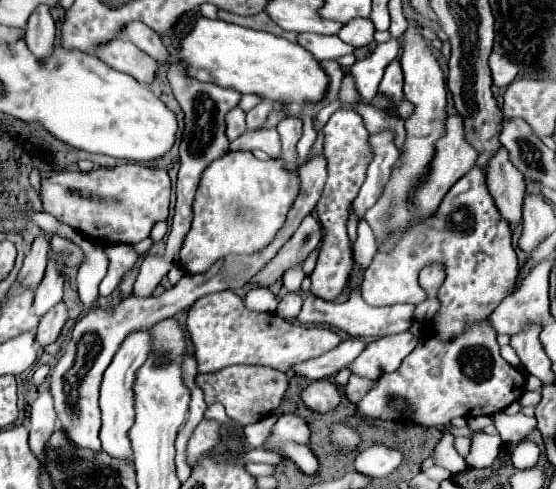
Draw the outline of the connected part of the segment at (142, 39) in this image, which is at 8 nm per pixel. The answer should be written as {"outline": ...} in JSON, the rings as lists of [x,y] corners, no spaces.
{"outline":[[[134,21],[134,23],[128,23],[128,27],[124,27],[122,31],[122,37],[132,41],[138,49],[142,49],[144,53],[148,53],[150,57],[154,57],[156,61],[164,63],[166,69],[168,69],[168,81],[172,85],[172,91],[174,91],[174,97],[178,99],[182,111],[184,111],[184,135],[182,135],[182,143],[180,143],[180,171],[178,171],[178,183],[176,183],[176,209],[174,209],[174,219],[172,219],[172,231],[168,235],[168,241],[166,241],[166,253],[164,253],[164,259],[168,263],[174,263],[176,265],[176,259],[178,259],[178,251],[180,251],[180,243],[184,239],[184,235],[190,231],[190,225],[192,225],[192,203],[194,203],[194,195],[196,195],[196,189],[198,189],[198,181],[200,181],[200,175],[204,171],[204,167],[208,167],[208,163],[212,163],[214,159],[218,159],[220,155],[224,155],[228,151],[228,139],[226,139],[226,123],[224,123],[224,117],[226,113],[238,105],[240,101],[240,95],[234,91],[234,89],[226,89],[226,87],[220,87],[216,83],[202,83],[198,79],[192,79],[186,75],[186,63],[172,57],[166,49],[166,45],[162,43],[162,39],[150,29],[146,27],[144,23],[140,21]]]}

